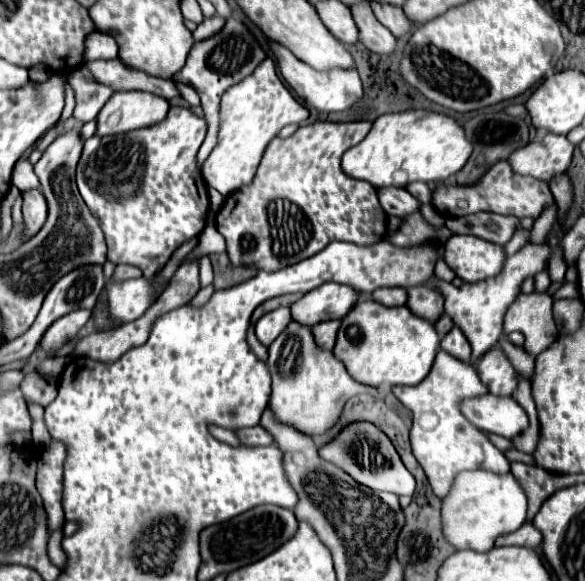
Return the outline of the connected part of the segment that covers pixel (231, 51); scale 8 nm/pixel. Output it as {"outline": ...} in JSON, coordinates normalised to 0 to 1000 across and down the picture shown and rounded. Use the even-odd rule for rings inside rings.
{"outline":[[[393,28],[376,55],[369,55],[366,62],[359,62],[352,69],[332,72],[315,117],[294,131],[297,141],[328,148],[338,158],[342,172],[345,172],[349,203],[356,210],[356,231],[352,231],[352,241],[345,244],[338,262],[349,262],[349,272],[356,272],[362,255],[369,251],[369,217],[373,217],[376,165],[383,162],[386,151],[393,151],[393,148],[407,145],[410,138],[417,138],[421,131],[427,131],[451,100],[455,100],[455,93],[451,93],[448,79],[441,76],[441,69],[434,65],[434,59],[424,52],[424,45]]]}

